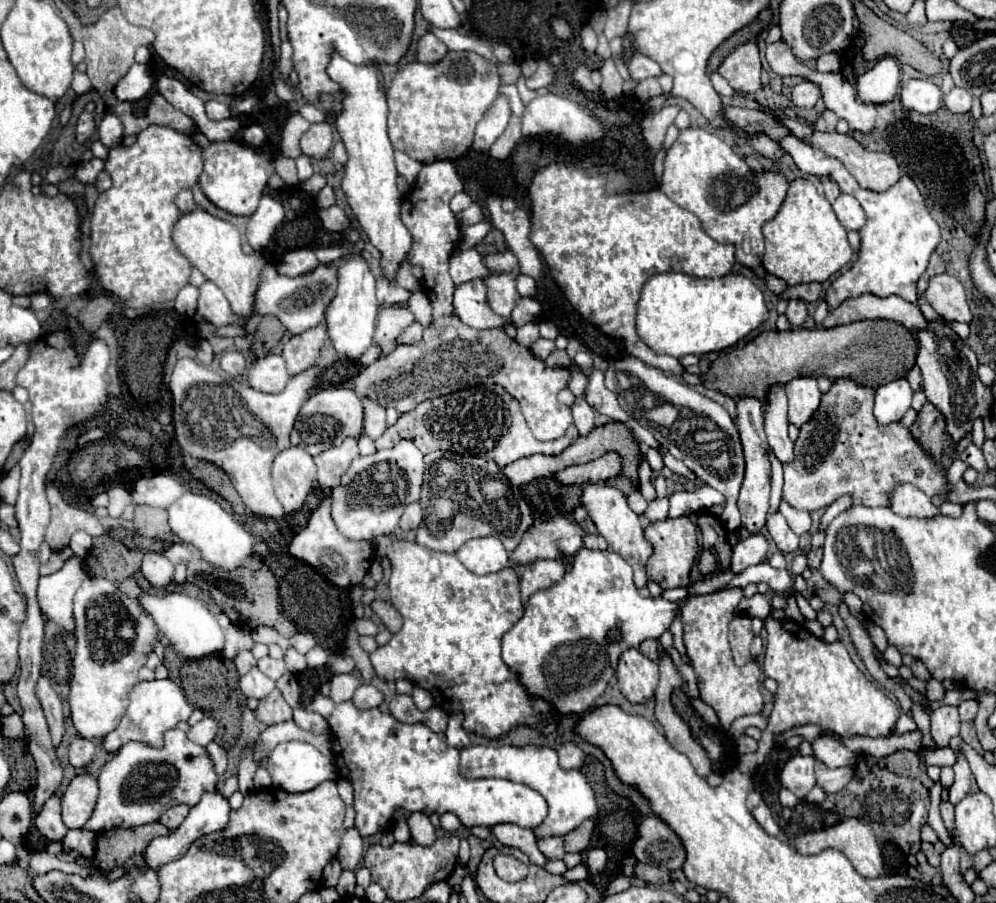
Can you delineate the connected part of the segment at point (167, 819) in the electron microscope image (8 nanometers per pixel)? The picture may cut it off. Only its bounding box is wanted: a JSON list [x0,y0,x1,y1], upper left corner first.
[159,804,189,830]

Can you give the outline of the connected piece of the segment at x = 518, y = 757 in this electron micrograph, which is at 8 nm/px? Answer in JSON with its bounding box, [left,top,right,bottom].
[461,746,597,838]

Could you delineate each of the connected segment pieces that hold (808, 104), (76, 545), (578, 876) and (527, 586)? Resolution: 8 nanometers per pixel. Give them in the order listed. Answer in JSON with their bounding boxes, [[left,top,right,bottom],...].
[[793,80,821,108],[69,530,91,558],[563,864,589,882],[521,560,563,604]]

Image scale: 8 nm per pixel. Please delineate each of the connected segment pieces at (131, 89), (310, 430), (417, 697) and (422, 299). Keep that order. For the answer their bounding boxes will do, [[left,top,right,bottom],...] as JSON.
[[115,64,153,102],[291,386,363,456],[411,688,433,710],[407,290,431,326]]

